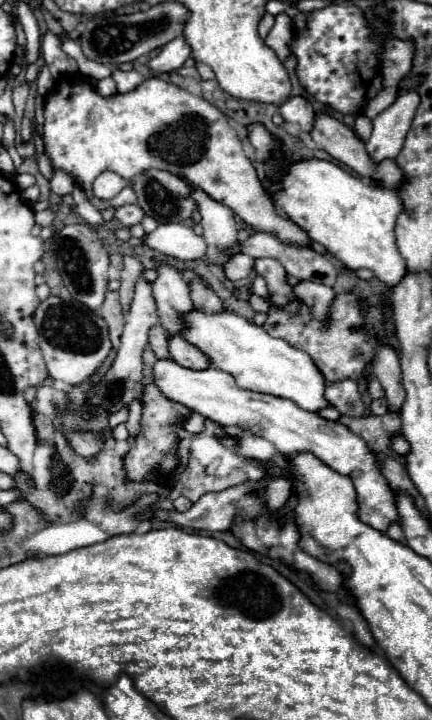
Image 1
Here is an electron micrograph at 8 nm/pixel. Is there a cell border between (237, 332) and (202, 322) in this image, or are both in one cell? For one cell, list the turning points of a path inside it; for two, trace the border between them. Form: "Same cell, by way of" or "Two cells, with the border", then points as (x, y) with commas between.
Same cell, by way of (231, 324)

